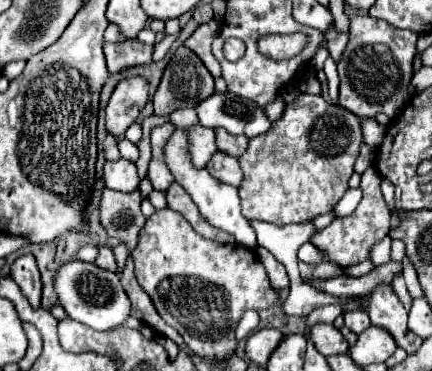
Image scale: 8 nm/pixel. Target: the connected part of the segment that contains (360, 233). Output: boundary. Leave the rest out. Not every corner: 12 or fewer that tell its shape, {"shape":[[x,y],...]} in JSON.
{"shape":[[361,175],[355,212],[311,242],[329,262],[353,266],[389,234],[381,177]]}

